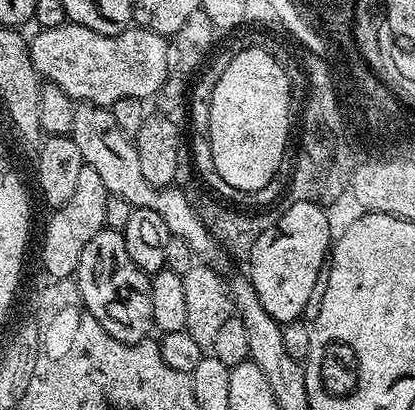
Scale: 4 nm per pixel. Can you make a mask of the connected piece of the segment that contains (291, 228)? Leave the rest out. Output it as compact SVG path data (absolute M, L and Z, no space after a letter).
M301 203L288 206L284 215L280 214L275 220L275 224L253 245L249 262L251 262L251 275L249 282L255 289L255 295L265 305L265 309L281 324L296 322L302 316L306 307L306 301L312 292L313 284L316 283L317 271L321 265L328 262L329 252L333 246L333 240L329 231L329 221L327 212L318 203Z

